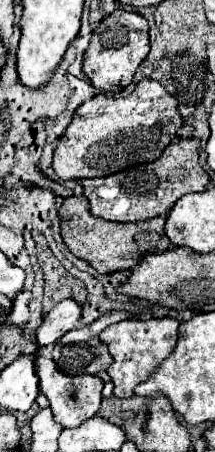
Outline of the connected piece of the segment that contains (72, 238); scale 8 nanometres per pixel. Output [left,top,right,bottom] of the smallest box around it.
[59,196,173,274]

